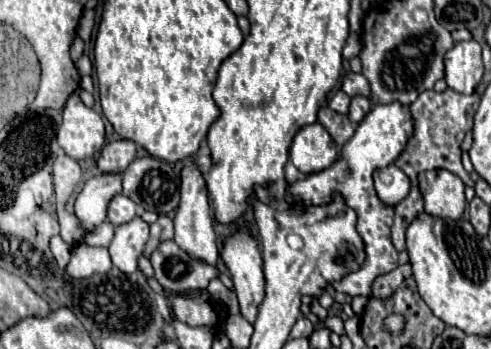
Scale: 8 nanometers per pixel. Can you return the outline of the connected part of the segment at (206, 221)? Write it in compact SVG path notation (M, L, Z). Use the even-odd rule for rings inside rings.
M194 159L188 165L184 165L184 169L180 171L180 179L182 179L182 183L180 183L180 205L178 205L176 215L174 215L174 227L176 227L174 241L190 257L202 259L202 261L206 261L210 265L216 265L218 247L216 247L216 235L214 235L214 229L212 229L212 217L210 217L210 205L208 205L208 189L206 189L204 175L200 173Z

